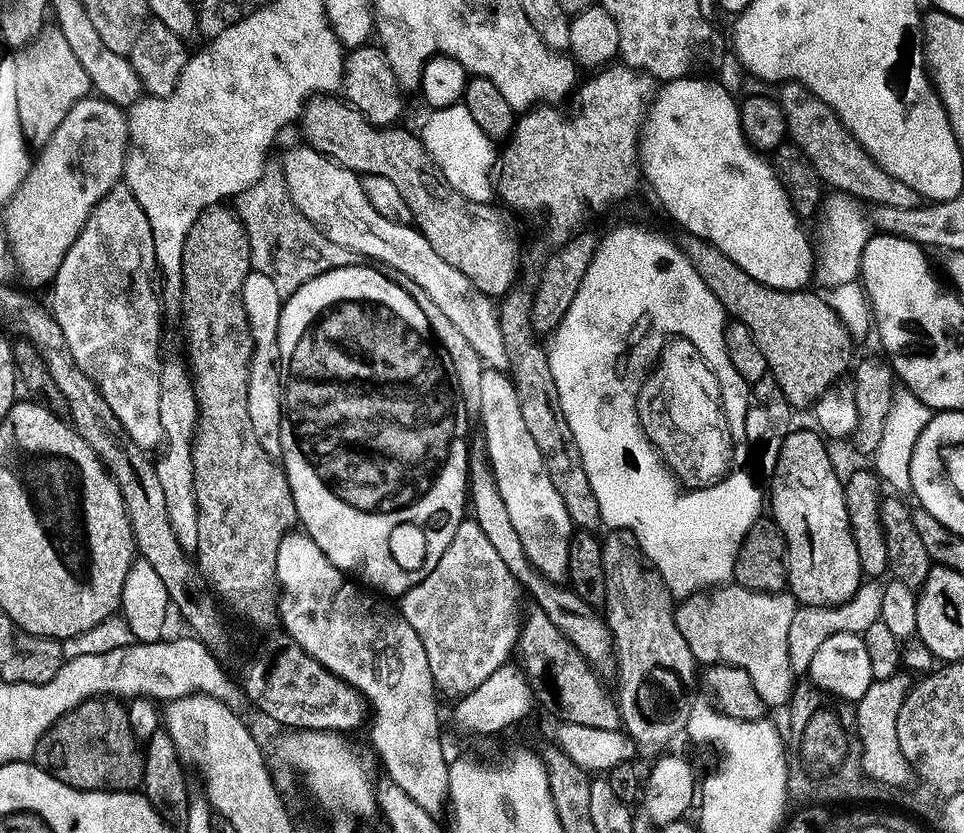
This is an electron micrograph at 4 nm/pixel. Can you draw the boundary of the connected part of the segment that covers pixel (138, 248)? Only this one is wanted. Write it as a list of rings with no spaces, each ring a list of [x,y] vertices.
[[[121,182],[114,185],[96,203],[86,226],[82,226],[74,246],[70,246],[66,258],[62,258],[62,266],[58,266],[58,274],[50,284],[50,289],[52,288],[50,311],[62,330],[62,338],[66,338],[66,346],[70,350],[70,354],[74,354],[74,362],[96,383],[102,398],[106,398],[110,410],[114,410],[114,418],[118,418],[118,422],[122,422],[126,434],[130,434],[133,442],[139,448],[145,450],[156,447],[159,449],[164,438],[164,427],[160,417],[160,369],[162,359],[160,360],[160,300],[156,297],[156,272],[158,273],[158,265],[154,252],[154,234],[150,228],[150,222],[146,218],[146,210],[142,210],[142,206],[138,204],[138,198],[130,191],[127,184]]]

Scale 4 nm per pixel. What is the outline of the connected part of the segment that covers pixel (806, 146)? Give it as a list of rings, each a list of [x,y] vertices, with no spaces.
[[[795,82],[785,83],[781,88],[784,89],[778,93],[778,99],[780,108],[786,114],[788,140],[799,146],[806,158],[810,158],[814,170],[825,185],[833,184],[831,187],[835,191],[845,192],[865,205],[868,203],[868,206],[881,204],[898,206],[902,210],[921,207],[922,198],[918,190],[886,174],[882,166],[874,163],[871,154],[844,129],[843,122],[836,117],[834,110],[830,110],[830,106],[826,106],[826,102],[811,94],[806,95],[805,88]]]

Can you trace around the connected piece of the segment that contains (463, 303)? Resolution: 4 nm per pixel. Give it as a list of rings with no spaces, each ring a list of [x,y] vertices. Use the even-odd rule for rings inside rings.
[[[303,147],[290,149],[282,159],[286,186],[294,206],[298,206],[298,210],[306,214],[308,221],[324,232],[330,242],[346,246],[346,250],[356,253],[357,257],[369,256],[372,259],[369,261],[377,265],[389,264],[393,273],[401,272],[405,276],[405,281],[413,280],[424,291],[423,299],[428,299],[452,323],[453,330],[485,360],[483,363],[487,367],[507,369],[506,342],[502,342],[500,317],[493,297],[478,290],[462,270],[454,270],[450,262],[438,258],[434,246],[430,246],[412,224],[382,218],[382,214],[370,206],[370,198],[366,198],[357,173],[322,155],[316,148]]]

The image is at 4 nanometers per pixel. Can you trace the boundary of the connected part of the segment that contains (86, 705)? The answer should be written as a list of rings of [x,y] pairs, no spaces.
[[[116,698],[83,700],[77,708],[71,708],[67,714],[58,717],[40,735],[34,763],[46,774],[58,778],[58,782],[83,792],[130,792],[144,783],[144,753],[130,730],[127,707]]]

